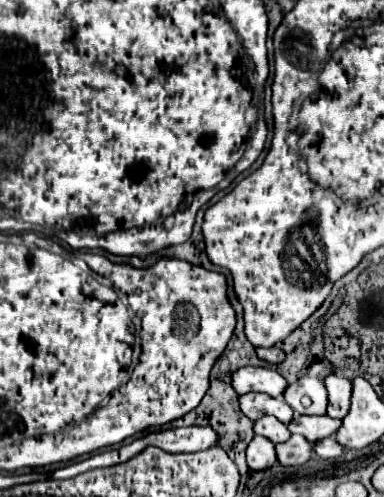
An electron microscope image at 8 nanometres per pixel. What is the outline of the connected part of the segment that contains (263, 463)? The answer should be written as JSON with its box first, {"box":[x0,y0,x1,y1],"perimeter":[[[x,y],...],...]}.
{"box":[246,436,276,470],"perimeter":[[[254,436],[246,448],[246,460],[252,470],[266,470],[276,464],[274,444],[264,436]]]}

